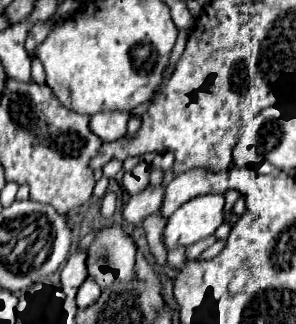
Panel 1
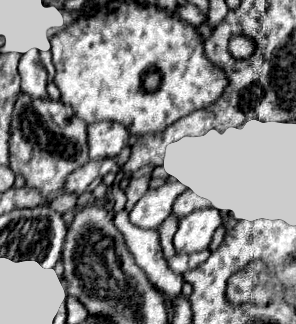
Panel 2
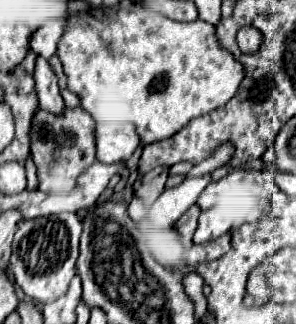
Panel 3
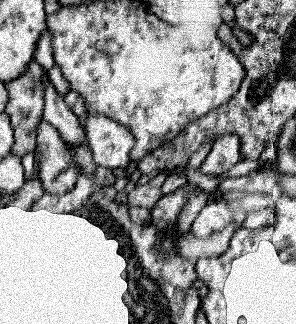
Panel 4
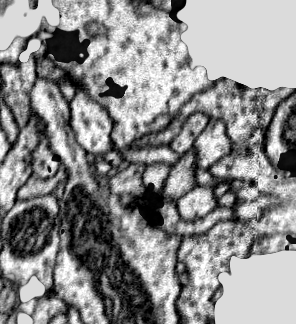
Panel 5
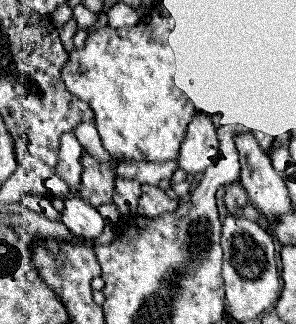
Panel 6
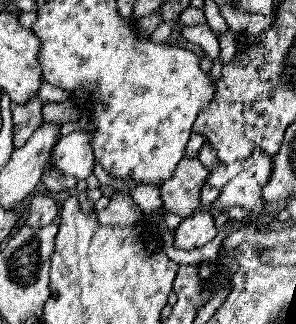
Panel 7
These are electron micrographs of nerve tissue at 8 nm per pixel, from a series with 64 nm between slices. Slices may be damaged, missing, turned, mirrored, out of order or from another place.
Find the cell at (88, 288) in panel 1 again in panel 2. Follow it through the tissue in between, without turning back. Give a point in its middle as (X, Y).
(77, 315)

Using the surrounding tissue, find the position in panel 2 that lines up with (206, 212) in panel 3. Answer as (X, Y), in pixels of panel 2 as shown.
(187, 216)

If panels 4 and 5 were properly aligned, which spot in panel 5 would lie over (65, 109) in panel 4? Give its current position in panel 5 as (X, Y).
(54, 89)

